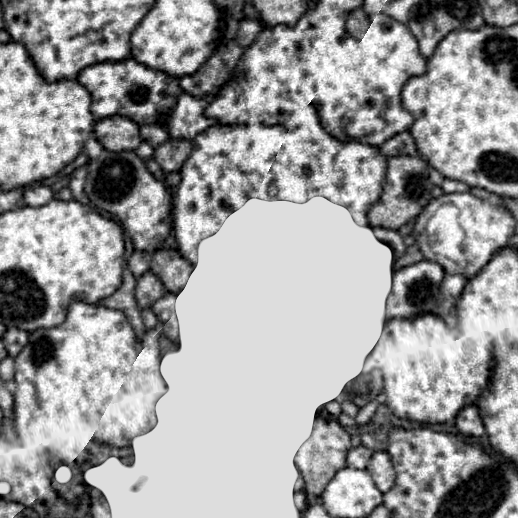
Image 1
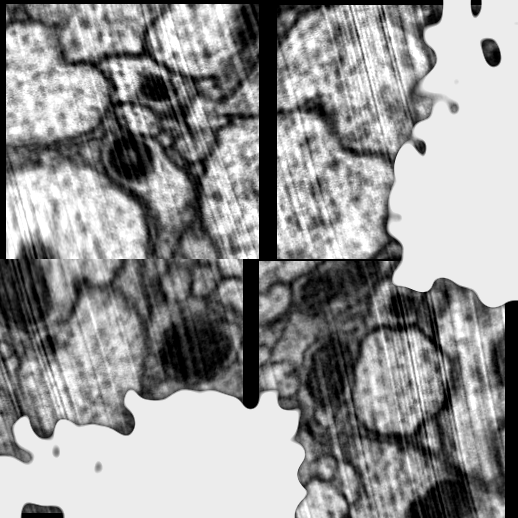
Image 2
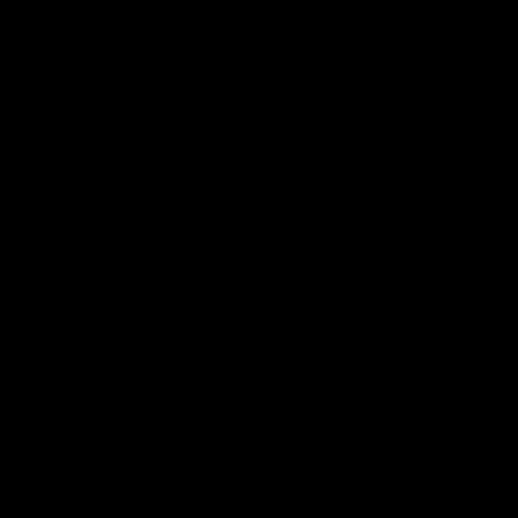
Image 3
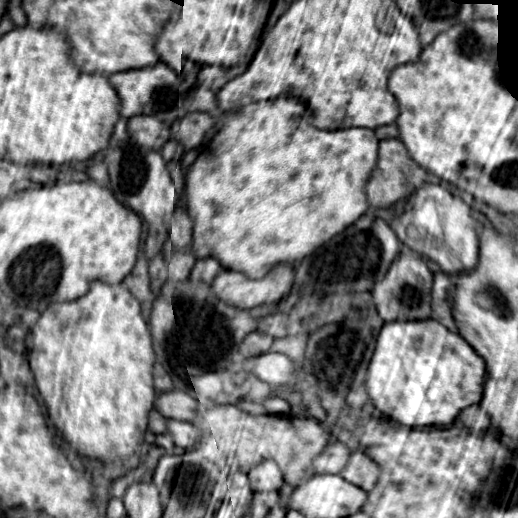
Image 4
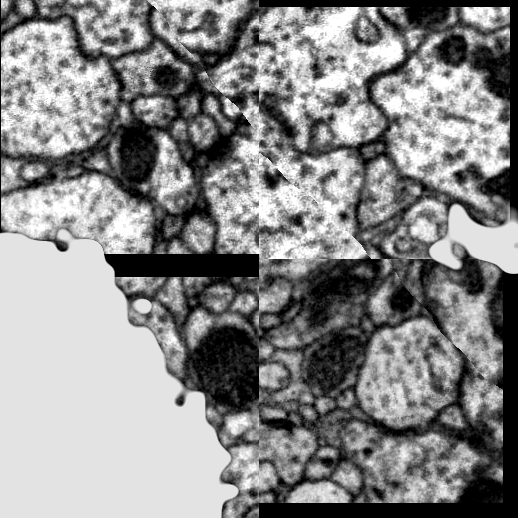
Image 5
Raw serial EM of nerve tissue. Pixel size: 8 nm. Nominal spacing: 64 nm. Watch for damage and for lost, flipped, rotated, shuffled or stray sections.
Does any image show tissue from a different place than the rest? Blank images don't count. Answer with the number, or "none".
none

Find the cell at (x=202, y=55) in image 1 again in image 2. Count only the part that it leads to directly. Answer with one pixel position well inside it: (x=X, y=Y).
(x=202, y=31)

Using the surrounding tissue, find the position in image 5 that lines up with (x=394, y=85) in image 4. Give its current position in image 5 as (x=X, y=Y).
(x=379, y=97)

